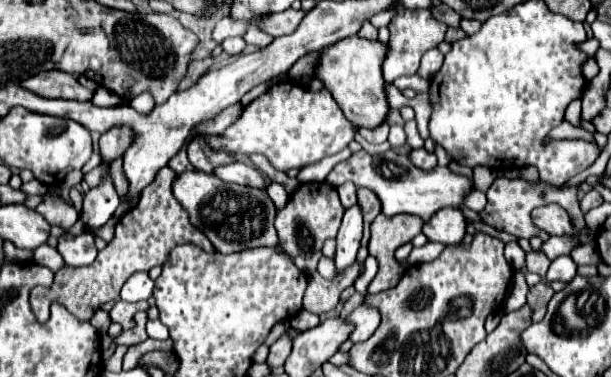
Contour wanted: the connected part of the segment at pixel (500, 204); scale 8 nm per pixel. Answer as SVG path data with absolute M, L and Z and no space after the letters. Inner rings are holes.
M497 177L493 181L493 185L489 187L487 191L487 207L481 211L481 217L487 225L495 227L497 231L505 231L505 233L511 233L515 237L521 237L521 239L531 239L531 237L541 237L543 241L549 239L549 235L545 235L531 219L531 211L541 207L541 205L549 205L549 203L557 203L561 205L569 217L573 219L573 227L577 227L579 231L585 229L585 217L579 209L579 201L577 201L577 189L571 187L571 189L557 189L557 187L551 187L551 185L545 185L545 183L535 183L535 187L529 187L527 181L523 179L509 179L509 177Z

